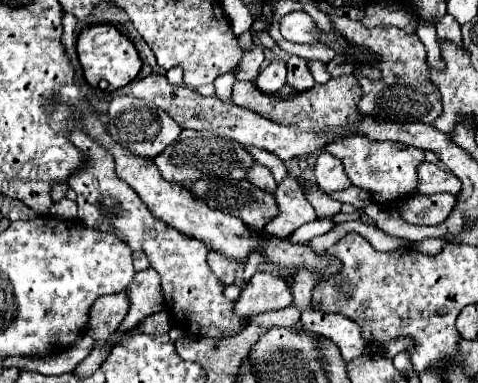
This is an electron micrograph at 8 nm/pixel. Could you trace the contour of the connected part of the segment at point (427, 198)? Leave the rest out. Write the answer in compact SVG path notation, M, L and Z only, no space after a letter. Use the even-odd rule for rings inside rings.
M448 193L418 195L400 207L400 215L414 225L438 225L448 217L455 203L456 196Z

